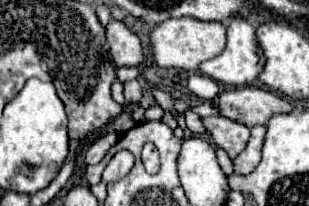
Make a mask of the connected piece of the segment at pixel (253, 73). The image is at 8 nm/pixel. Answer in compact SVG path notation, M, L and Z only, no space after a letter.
M233 17L227 25L227 47L217 57L201 63L199 71L203 75L209 75L215 81L225 83L225 85L243 87L243 85L251 85L259 77L263 67L265 67L265 55L257 43L255 25L243 17Z

